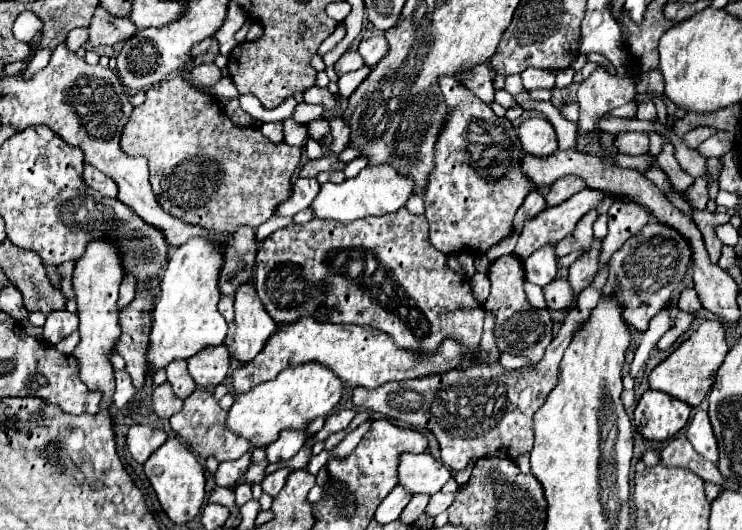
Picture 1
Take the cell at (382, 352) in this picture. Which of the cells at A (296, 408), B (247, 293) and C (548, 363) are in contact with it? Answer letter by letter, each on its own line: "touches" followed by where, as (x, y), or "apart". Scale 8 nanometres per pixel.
A: touches (293, 366)
B: touches (261, 350)
C: touches (425, 376)

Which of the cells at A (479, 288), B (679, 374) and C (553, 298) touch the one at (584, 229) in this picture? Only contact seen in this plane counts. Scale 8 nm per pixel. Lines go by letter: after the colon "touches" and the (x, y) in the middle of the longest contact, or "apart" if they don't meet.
A: apart
B: apart
C: apart

